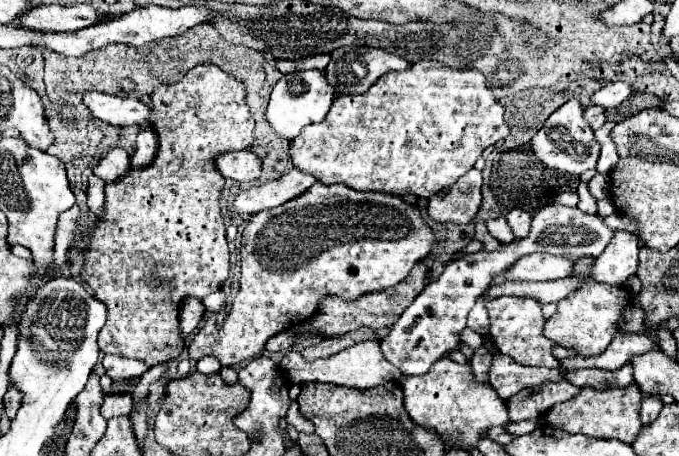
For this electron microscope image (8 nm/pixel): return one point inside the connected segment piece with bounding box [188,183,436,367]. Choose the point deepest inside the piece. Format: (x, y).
(336, 241)

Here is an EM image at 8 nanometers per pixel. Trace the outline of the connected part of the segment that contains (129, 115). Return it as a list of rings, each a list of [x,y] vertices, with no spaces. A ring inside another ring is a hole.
[[[86,91],[82,103],[88,111],[110,125],[126,127],[126,125],[140,125],[142,121],[150,121],[150,107],[146,107],[138,99],[128,97],[110,97],[100,91]]]

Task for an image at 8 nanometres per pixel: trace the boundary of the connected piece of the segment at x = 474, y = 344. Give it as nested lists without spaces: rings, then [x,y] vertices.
[[[466,327],[466,329],[460,333],[460,343],[468,345],[470,349],[478,349],[478,347],[482,345],[482,337],[480,337],[476,331],[472,331],[470,327]]]

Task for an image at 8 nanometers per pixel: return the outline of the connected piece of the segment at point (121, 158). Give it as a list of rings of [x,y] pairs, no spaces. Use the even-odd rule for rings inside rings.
[[[114,147],[106,153],[104,159],[100,159],[94,167],[94,173],[104,179],[106,183],[112,183],[116,181],[118,177],[122,177],[122,173],[128,173],[130,169],[130,155],[120,149],[120,147]]]

